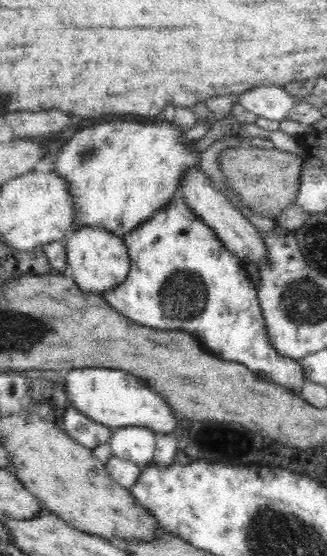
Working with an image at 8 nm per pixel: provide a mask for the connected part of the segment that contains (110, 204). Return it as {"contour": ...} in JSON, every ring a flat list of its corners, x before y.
{"contour":[[153,120,152,123,100,123,78,131,62,147,53,170,67,181,67,190,76,209,77,227,106,230,123,239,162,210,174,193,180,191,183,173,200,163,201,153,193,147,195,141,186,142,182,134,182,129,174,123]]}

